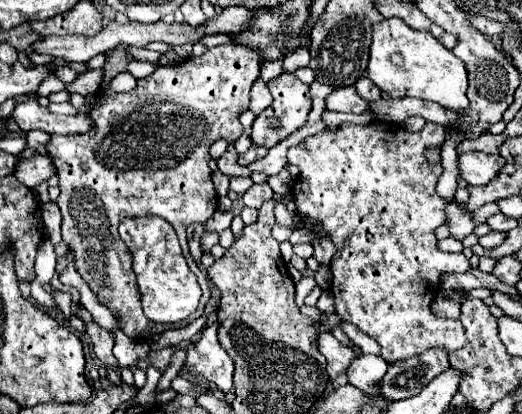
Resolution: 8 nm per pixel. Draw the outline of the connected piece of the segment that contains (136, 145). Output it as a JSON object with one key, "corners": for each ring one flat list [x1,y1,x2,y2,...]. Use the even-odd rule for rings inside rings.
{"corners":[[237,44,215,46,209,48,205,54,191,56,179,64,159,66,151,76,141,78,135,90,117,94,107,90,105,82,109,82,115,74,125,70,125,46,117,46,107,54,109,60,103,66,105,70,103,88,97,92,97,98,101,102,99,108,91,112,95,128,87,134,51,136,51,142,47,144,47,152,53,156,59,176,59,188,61,188,61,194,57,198,57,206,61,208,63,214,61,236,67,248,75,256,75,268,85,280,85,284,93,290,99,304,117,312,117,326,125,332,125,336,137,340,143,336,157,336,169,328,187,326,191,320,199,318,205,310,205,304,211,294,209,280,207,274,199,270,199,266,189,254,187,226,195,222,201,224,207,222,207,218,211,218,213,212,217,210,217,192,213,190,211,170,209,170,209,160,211,160,209,148,213,142,221,138,233,144,243,134,239,116,249,110,249,100,251,100,249,90,251,84,259,78,261,60,255,52,251,52,251,48,245,46,237,46],[135,216,161,216,163,220,167,220,175,228,187,264,199,280,199,286,203,290,199,310,193,316,189,316,183,324,157,324,143,314,137,278,131,266,131,252,129,248,125,248,125,242,119,238,117,232,121,220]]}

